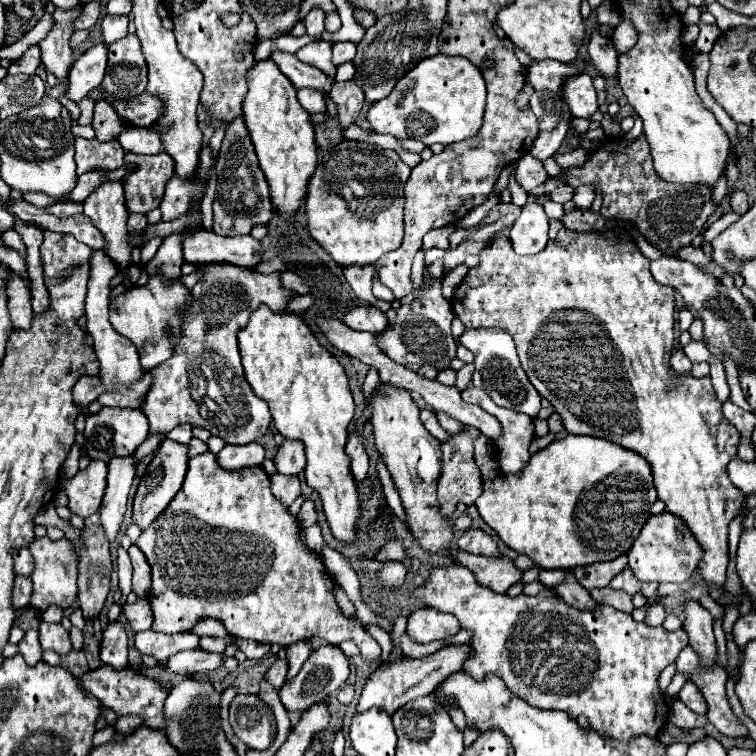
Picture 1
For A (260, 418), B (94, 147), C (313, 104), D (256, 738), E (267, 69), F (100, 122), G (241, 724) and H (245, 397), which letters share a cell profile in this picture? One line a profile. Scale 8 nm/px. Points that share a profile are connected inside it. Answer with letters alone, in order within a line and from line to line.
A H
B
C
D G
E
F

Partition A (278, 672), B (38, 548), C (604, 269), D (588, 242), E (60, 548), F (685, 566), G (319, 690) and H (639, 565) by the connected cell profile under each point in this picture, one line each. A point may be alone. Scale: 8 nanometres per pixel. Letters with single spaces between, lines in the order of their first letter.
A
B E
C D
F H
G

